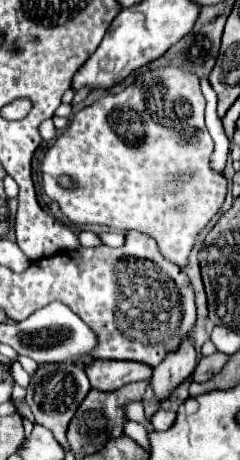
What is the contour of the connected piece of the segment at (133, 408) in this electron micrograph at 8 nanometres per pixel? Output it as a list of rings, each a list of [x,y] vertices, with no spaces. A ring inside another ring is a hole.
[[[128,402],[128,406],[124,406],[124,412],[126,412],[126,418],[128,420],[136,420],[140,422],[148,432],[152,432],[152,424],[146,420],[144,416],[144,408],[142,408],[142,402]]]

